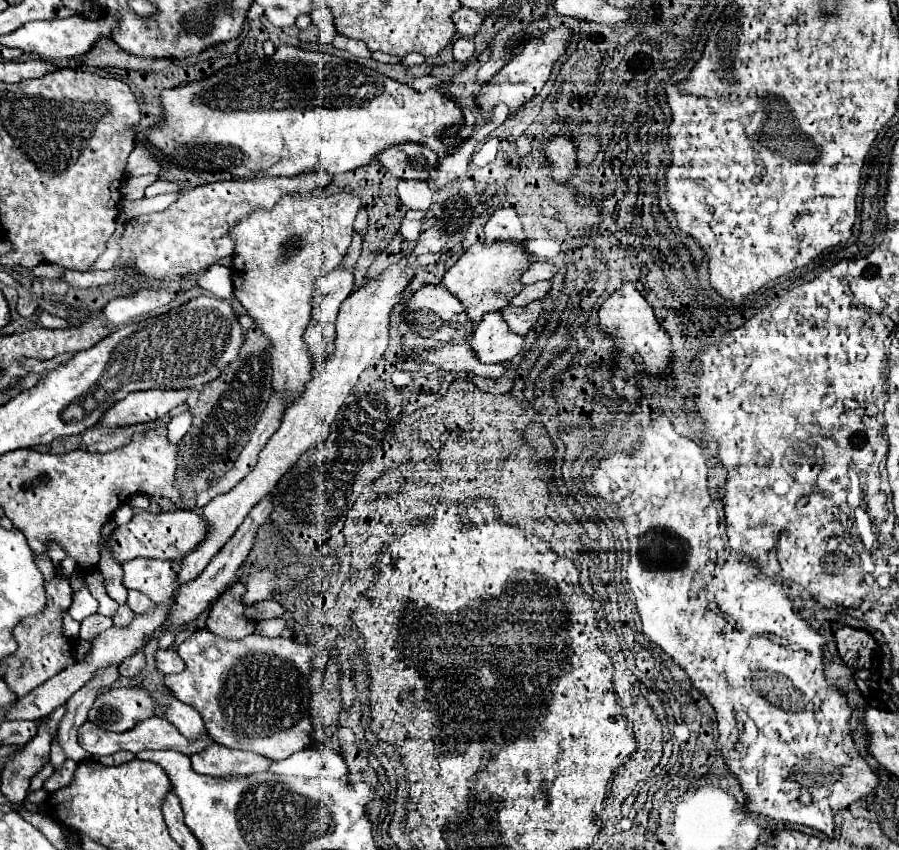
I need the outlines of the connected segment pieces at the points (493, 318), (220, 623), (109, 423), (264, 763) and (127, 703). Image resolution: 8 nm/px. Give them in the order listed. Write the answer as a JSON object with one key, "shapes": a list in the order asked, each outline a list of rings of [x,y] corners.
{"shapes":[[[[488,312],[468,336],[470,348],[482,364],[500,364],[524,348],[524,338],[514,334],[498,312]]],[[[234,584],[228,588],[228,592],[220,594],[220,598],[214,602],[212,612],[206,620],[206,628],[222,638],[244,638],[254,632],[254,624],[246,618],[242,618],[246,604],[240,602],[240,596],[244,592],[244,584]]],[[[144,390],[130,392],[126,398],[118,400],[108,408],[100,422],[106,428],[124,428],[134,424],[146,424],[162,418],[174,406],[186,404],[190,390]]],[[[212,744],[210,748],[190,756],[194,772],[214,777],[250,776],[256,772],[264,772],[272,760],[264,760],[262,756],[246,750],[230,750],[220,744]]],[[[114,688],[100,694],[88,712],[88,720],[110,732],[126,732],[134,724],[154,716],[154,702],[142,688]]]]}

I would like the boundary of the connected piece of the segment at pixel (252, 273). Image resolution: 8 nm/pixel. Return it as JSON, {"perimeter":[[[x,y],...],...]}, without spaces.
{"perimeter":[[[338,192],[338,194],[332,194],[328,198],[320,198],[320,196],[310,196],[310,194],[288,194],[288,196],[282,196],[278,200],[278,204],[272,208],[272,210],[266,210],[266,208],[256,208],[252,210],[246,218],[242,218],[234,230],[232,230],[232,240],[234,240],[234,256],[232,256],[232,264],[230,264],[230,272],[232,272],[232,282],[234,282],[234,296],[240,300],[240,304],[246,308],[246,314],[250,318],[254,318],[254,322],[262,328],[264,336],[270,340],[270,366],[272,366],[272,386],[274,388],[282,388],[282,392],[290,392],[288,396],[288,404],[290,400],[294,400],[294,396],[298,396],[298,392],[302,392],[306,380],[310,380],[310,370],[312,370],[312,360],[310,360],[310,350],[304,342],[304,332],[310,324],[310,318],[312,318],[312,294],[314,294],[314,284],[316,284],[316,278],[326,274],[326,272],[332,272],[334,268],[338,268],[338,264],[342,262],[344,254],[346,254],[346,248],[350,246],[350,240],[352,240],[352,228],[354,228],[354,218],[358,214],[358,208],[362,206],[360,198],[354,196],[354,194],[346,194],[346,192]]]}

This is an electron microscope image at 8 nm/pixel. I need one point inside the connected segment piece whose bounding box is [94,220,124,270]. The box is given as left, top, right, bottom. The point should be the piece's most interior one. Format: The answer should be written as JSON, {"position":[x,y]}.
{"position":[106,261]}

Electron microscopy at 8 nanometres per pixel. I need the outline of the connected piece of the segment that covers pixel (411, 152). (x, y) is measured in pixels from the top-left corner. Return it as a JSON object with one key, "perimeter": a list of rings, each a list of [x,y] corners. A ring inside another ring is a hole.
{"perimeter":[[[402,142],[378,152],[376,160],[396,178],[426,180],[438,162],[438,156],[426,144]]]}

